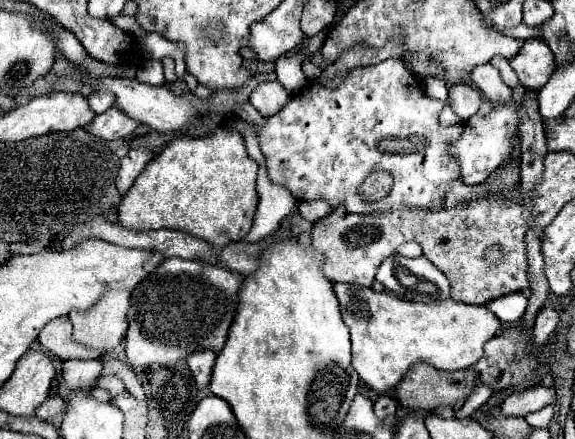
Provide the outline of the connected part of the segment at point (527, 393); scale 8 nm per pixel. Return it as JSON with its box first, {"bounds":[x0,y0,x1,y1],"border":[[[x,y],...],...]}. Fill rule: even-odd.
{"bounds":[500,386,554,416],"border":[[[534,386],[534,388],[512,392],[510,396],[506,396],[500,406],[500,412],[504,416],[526,416],[550,402],[554,402],[554,390],[544,386]]]}

